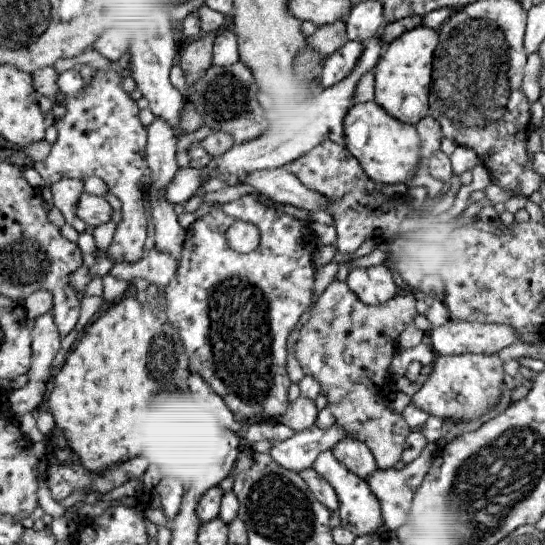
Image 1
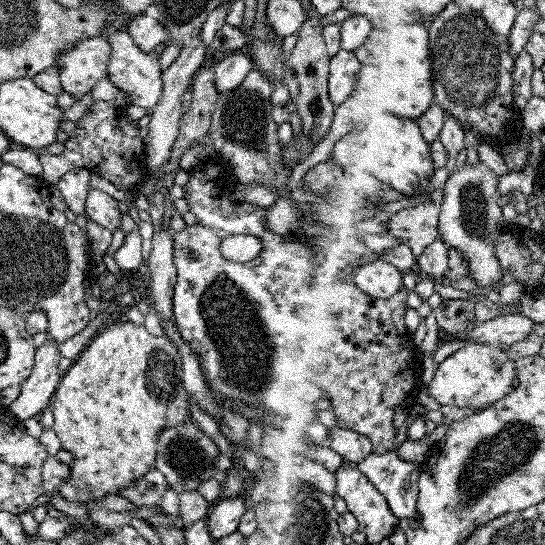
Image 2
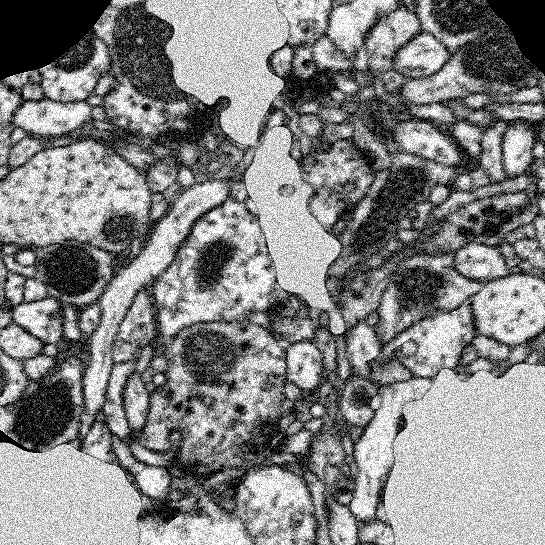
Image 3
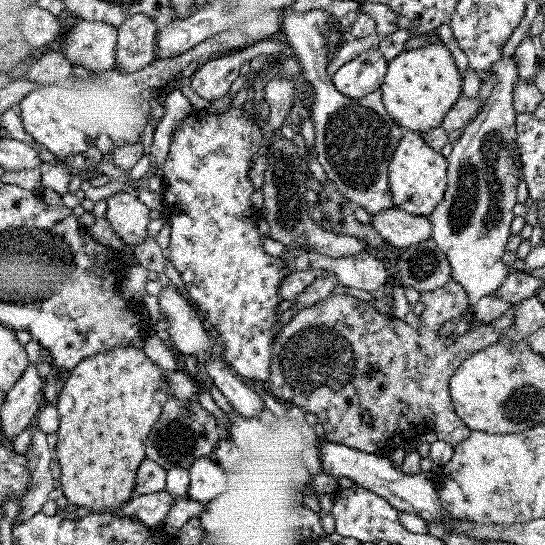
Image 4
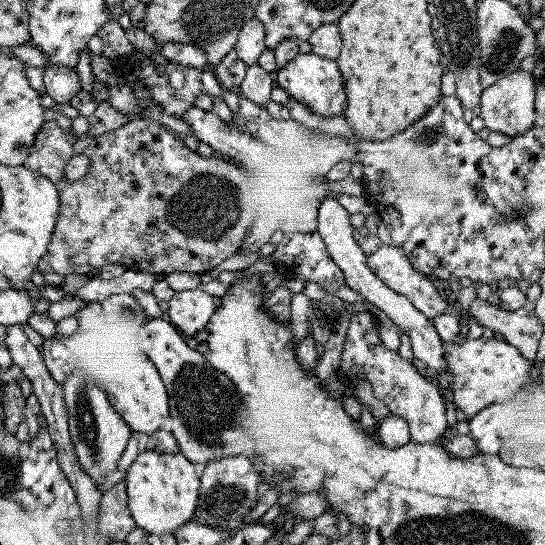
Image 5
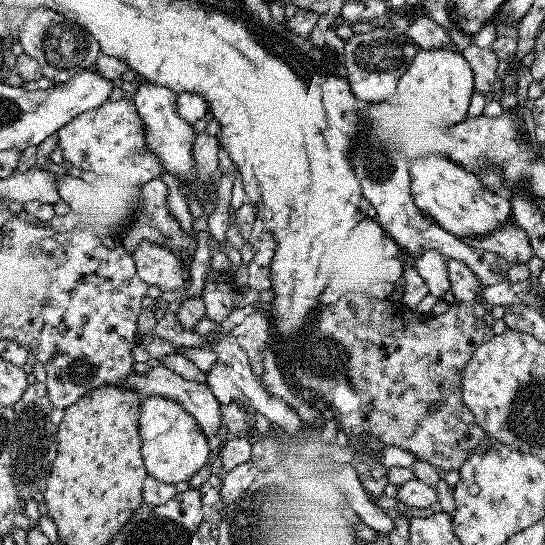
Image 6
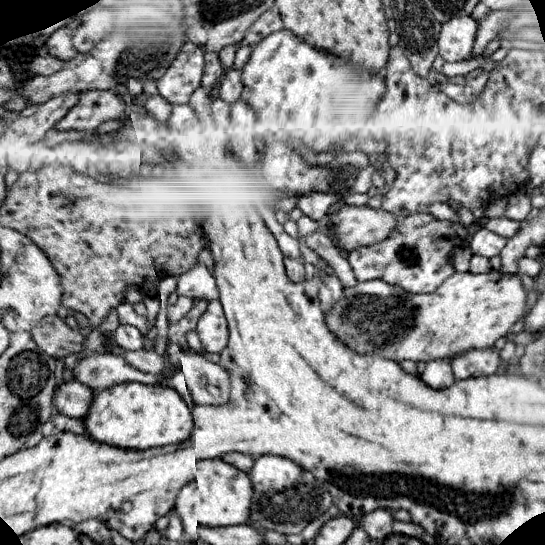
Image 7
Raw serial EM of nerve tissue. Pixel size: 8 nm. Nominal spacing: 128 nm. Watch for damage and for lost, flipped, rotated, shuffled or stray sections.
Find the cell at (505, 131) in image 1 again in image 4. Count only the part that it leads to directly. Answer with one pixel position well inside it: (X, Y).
(492, 6)

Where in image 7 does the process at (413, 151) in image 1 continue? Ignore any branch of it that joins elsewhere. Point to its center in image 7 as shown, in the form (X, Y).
(143, 417)

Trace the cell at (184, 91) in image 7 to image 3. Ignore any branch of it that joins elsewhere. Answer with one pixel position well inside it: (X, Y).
(16, 343)

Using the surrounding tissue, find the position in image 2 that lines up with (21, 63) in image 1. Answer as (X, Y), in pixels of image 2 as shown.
(18, 69)

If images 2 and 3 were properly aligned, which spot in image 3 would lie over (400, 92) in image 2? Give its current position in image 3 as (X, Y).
(498, 310)

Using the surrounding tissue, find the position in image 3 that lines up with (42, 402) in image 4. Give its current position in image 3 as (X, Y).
(44, 133)

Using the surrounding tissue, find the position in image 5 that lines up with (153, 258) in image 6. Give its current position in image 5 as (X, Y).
(385, 270)

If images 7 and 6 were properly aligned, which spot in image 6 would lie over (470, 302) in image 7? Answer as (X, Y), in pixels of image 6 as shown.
(125, 151)

